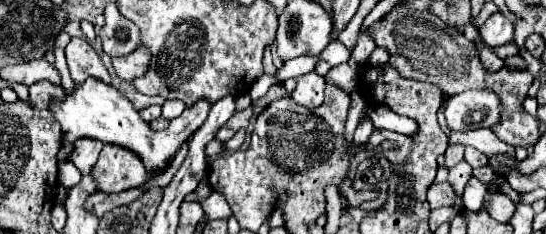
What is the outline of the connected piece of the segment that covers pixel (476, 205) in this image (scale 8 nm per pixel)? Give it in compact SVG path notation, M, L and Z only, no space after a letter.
M477 180L477 188L465 188L463 192L463 204L465 208L469 210L479 210L481 208L481 202L479 202L479 196L487 196L487 188L481 180Z

